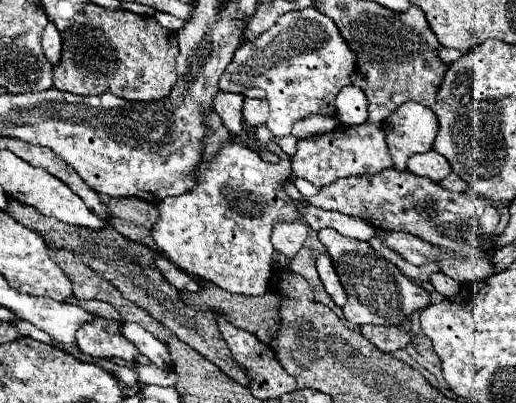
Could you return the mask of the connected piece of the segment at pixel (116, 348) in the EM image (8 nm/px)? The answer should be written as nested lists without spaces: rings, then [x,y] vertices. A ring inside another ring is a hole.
[[[93,315],[93,319],[85,323],[85,327],[79,327],[75,335],[79,349],[91,357],[117,357],[129,363],[137,361],[139,351],[121,335],[121,321]]]

